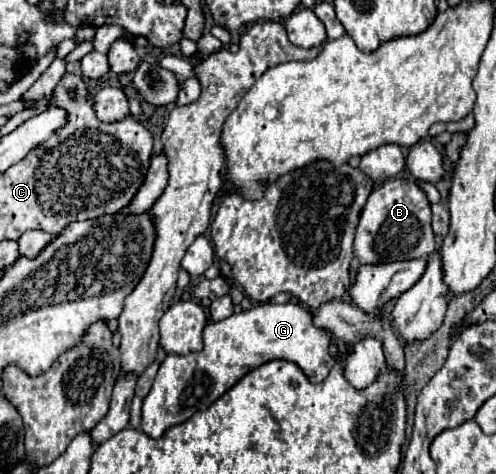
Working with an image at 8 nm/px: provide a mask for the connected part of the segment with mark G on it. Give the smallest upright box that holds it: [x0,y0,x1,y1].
[141,302,351,438]

